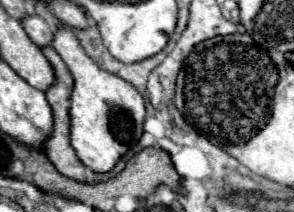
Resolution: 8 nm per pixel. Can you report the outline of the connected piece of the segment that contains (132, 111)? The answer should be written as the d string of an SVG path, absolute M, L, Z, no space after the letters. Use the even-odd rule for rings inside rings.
M60 28L54 34L54 50L62 56L74 76L70 106L70 138L78 158L98 174L110 172L116 162L134 146L144 132L144 98L126 80L102 70L82 48L72 30Z

